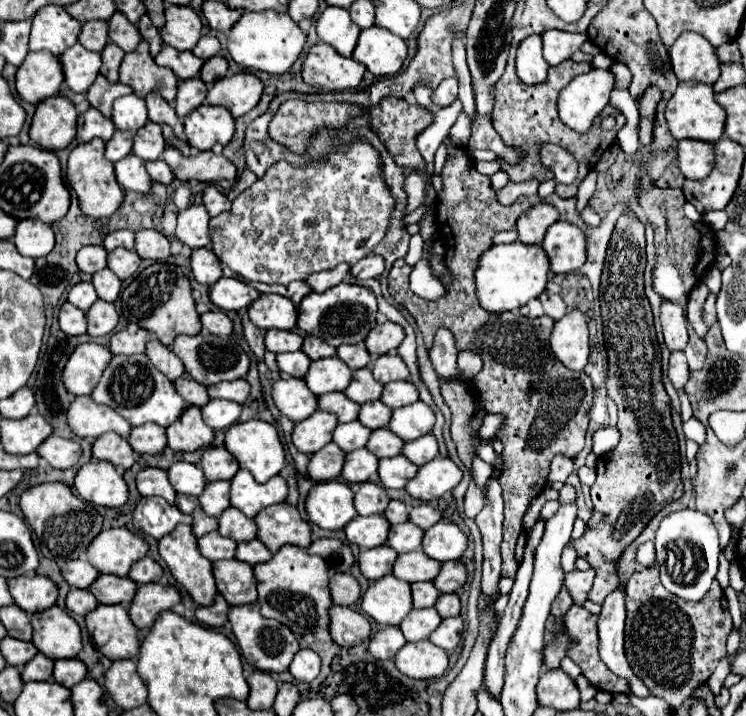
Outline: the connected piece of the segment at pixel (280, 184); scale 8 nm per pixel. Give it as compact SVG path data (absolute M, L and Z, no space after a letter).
M352 141L344 151L330 153L330 161L324 165L306 169L296 169L286 161L272 165L262 179L232 201L230 211L210 219L212 249L222 265L228 265L244 281L286 285L296 279L306 279L312 273L334 269L338 263L354 265L370 255L376 243L384 239L392 207L394 199L382 179L378 151L368 143Z

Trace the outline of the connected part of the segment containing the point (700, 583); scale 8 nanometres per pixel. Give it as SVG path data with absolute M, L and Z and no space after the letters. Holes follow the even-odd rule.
M682 509L682 511L674 511L674 513L666 515L656 533L656 557L658 557L658 565L660 565L660 581L670 593L680 599L686 599L686 601L700 601L700 597L704 597L704 593L710 589L710 583L714 581L716 571L718 571L720 545L718 545L718 531L712 525L712 519L696 509ZM672 545L676 545L676 547L686 545L692 551L698 551L696 563L686 575L682 573L682 569L680 571L668 569L668 565L666 565L666 561L668 561L666 553Z

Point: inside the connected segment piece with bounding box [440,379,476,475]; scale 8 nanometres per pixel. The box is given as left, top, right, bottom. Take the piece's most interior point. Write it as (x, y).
(461, 403)

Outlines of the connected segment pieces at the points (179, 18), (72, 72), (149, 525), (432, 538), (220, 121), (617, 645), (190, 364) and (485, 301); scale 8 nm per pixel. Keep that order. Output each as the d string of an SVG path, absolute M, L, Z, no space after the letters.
M168 5L164 15L166 15L166 25L160 29L164 45L170 45L178 51L190 51L202 33L200 17L188 5L184 7Z
M80 43L66 49L60 57L64 69L64 81L74 93L86 93L100 69L100 53L84 49Z
M142 497L132 513L132 523L138 531L160 539L168 535L178 523L192 523L192 517L184 515L176 505L166 503L160 497Z
M438 521L424 533L422 551L436 561L456 561L466 551L468 539L452 521Z
M204 103L184 117L184 129L190 147L198 151L208 151L216 143L226 145L232 139L234 117L232 113L228 113L228 109Z
M620 589L608 595L602 603L602 613L598 615L598 653L614 675L624 677L630 683L634 695L650 695L624 657L624 593Z
M198 333L194 337L188 335L178 335L172 343L172 351L176 353L176 357L180 357L180 361L184 363L186 371L200 383L200 385L216 385L220 381L236 381L242 379L248 373L250 367L250 359L248 355L242 351L242 347L236 341L230 339L220 339L212 333Z
M520 241L510 245L492 245L480 255L478 267L474 271L476 297L480 307L488 313L518 311L522 305L546 289L548 267L548 257L540 245L524 245Z

